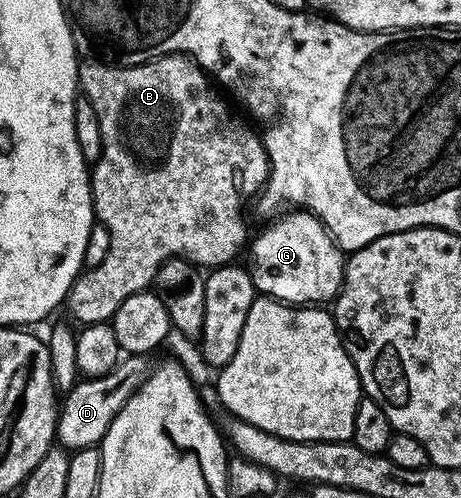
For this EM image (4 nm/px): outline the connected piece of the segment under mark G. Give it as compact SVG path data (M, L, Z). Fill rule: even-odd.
M305 211L286 212L278 215L283 215L283 217L275 216L273 218L275 221L254 241L252 276L254 278L255 290L259 294L275 297L277 301L288 305L314 307L319 303L333 302L342 289L342 276L346 270L343 250L338 248L333 237L330 236L330 230L313 213Z

